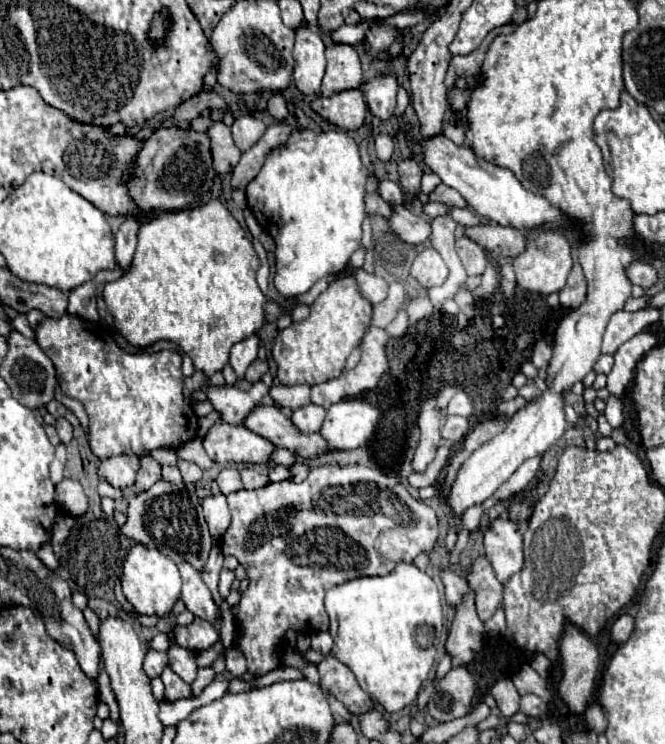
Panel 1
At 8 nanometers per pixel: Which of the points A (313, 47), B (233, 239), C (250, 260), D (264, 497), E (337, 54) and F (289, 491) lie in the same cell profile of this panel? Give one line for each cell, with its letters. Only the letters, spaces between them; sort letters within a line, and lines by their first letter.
A
B C
D F
E

